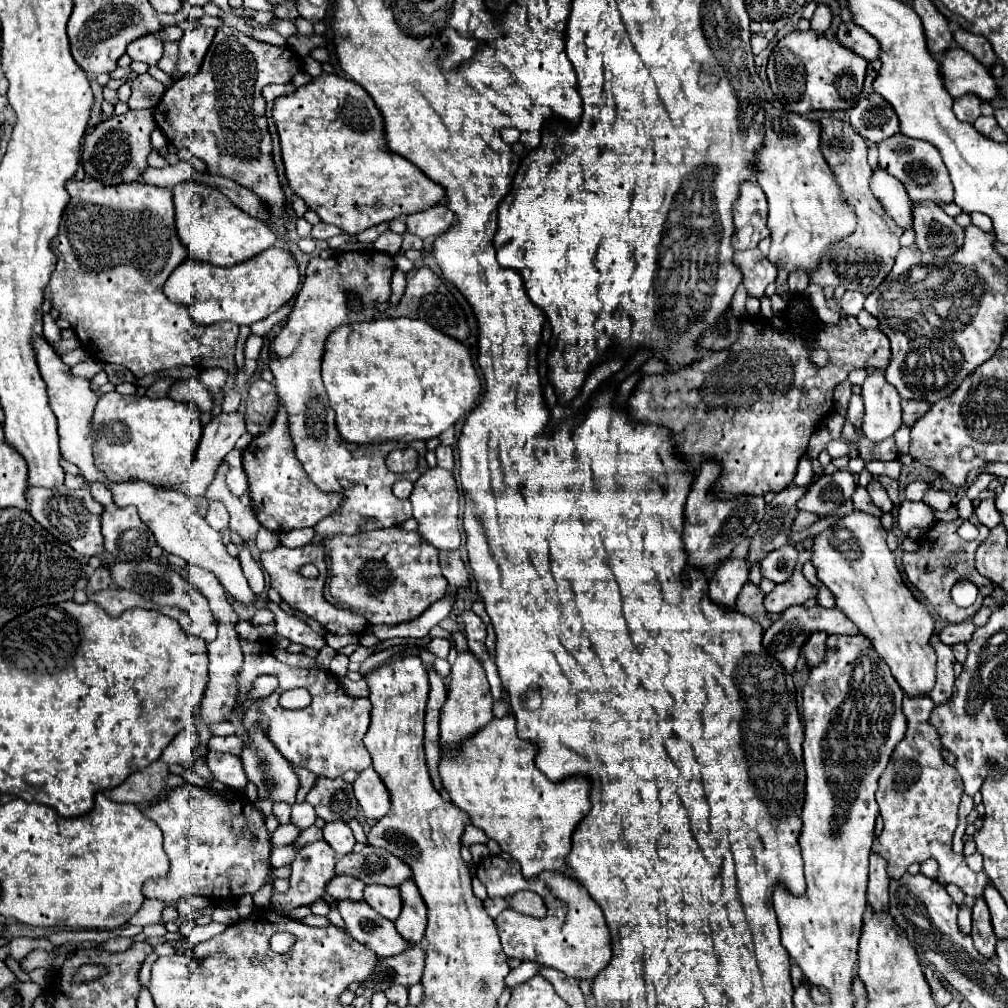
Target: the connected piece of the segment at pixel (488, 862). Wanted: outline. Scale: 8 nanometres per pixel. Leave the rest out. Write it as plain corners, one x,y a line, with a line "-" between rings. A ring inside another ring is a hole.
487,856
479,862
477,878
487,888
489,896
513,896
521,890
521,884
527,884
519,864
515,860
503,860
501,856

